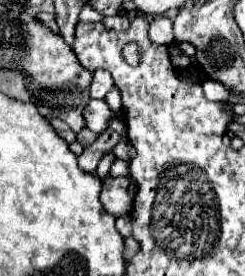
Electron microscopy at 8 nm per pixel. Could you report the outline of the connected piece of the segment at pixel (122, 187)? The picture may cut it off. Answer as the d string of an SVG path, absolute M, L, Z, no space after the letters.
M106 177L102 183L104 185L102 185L100 201L104 209L116 219L128 215L132 209L132 197L128 193L130 187L128 177Z

